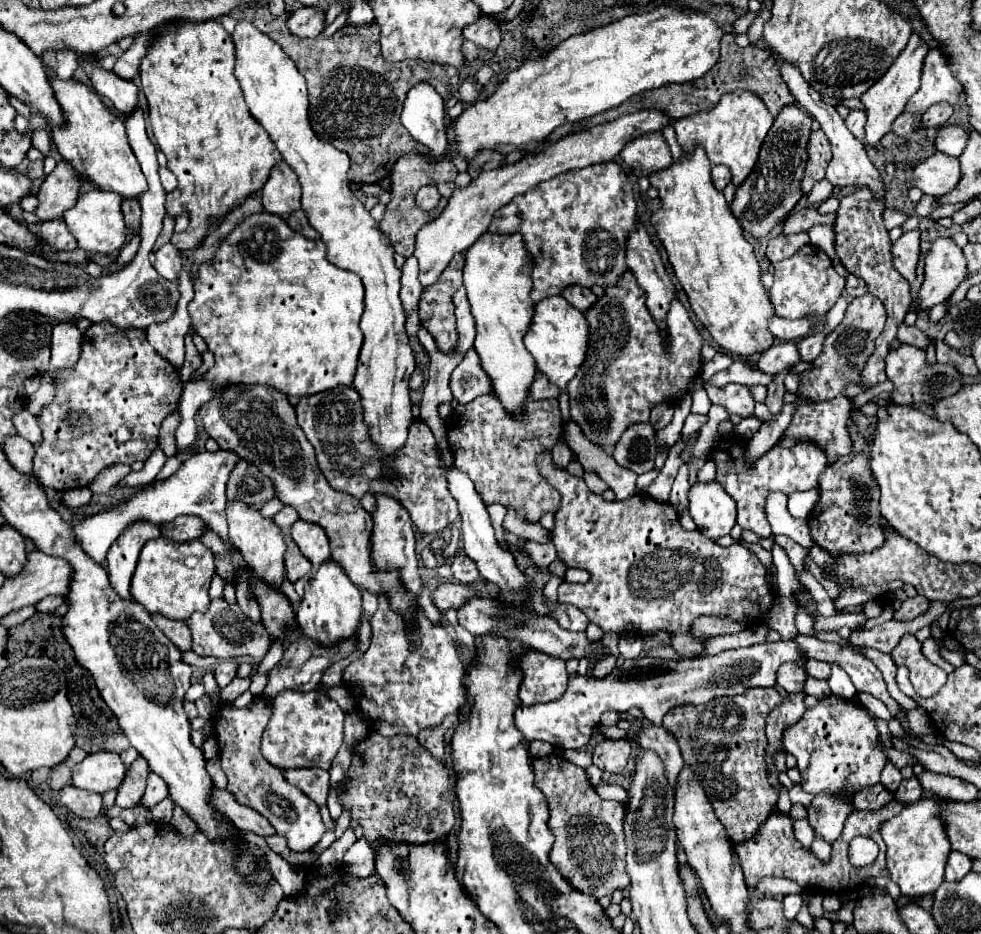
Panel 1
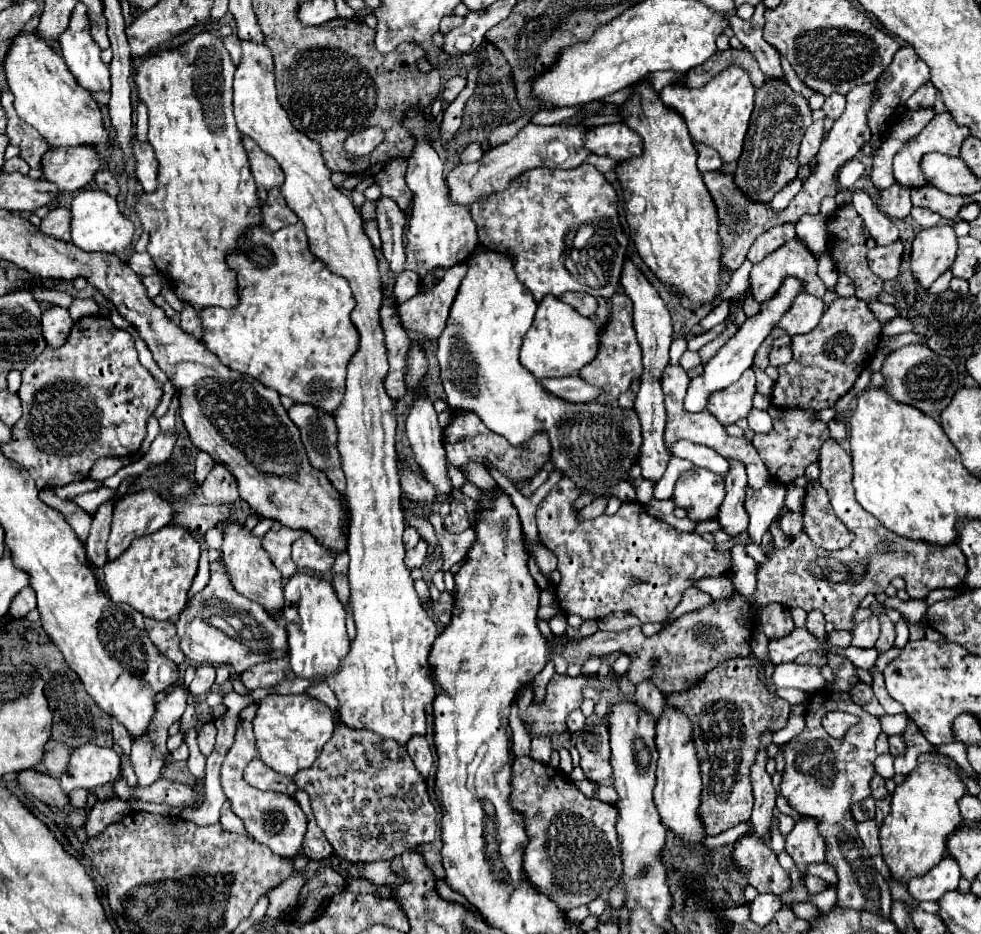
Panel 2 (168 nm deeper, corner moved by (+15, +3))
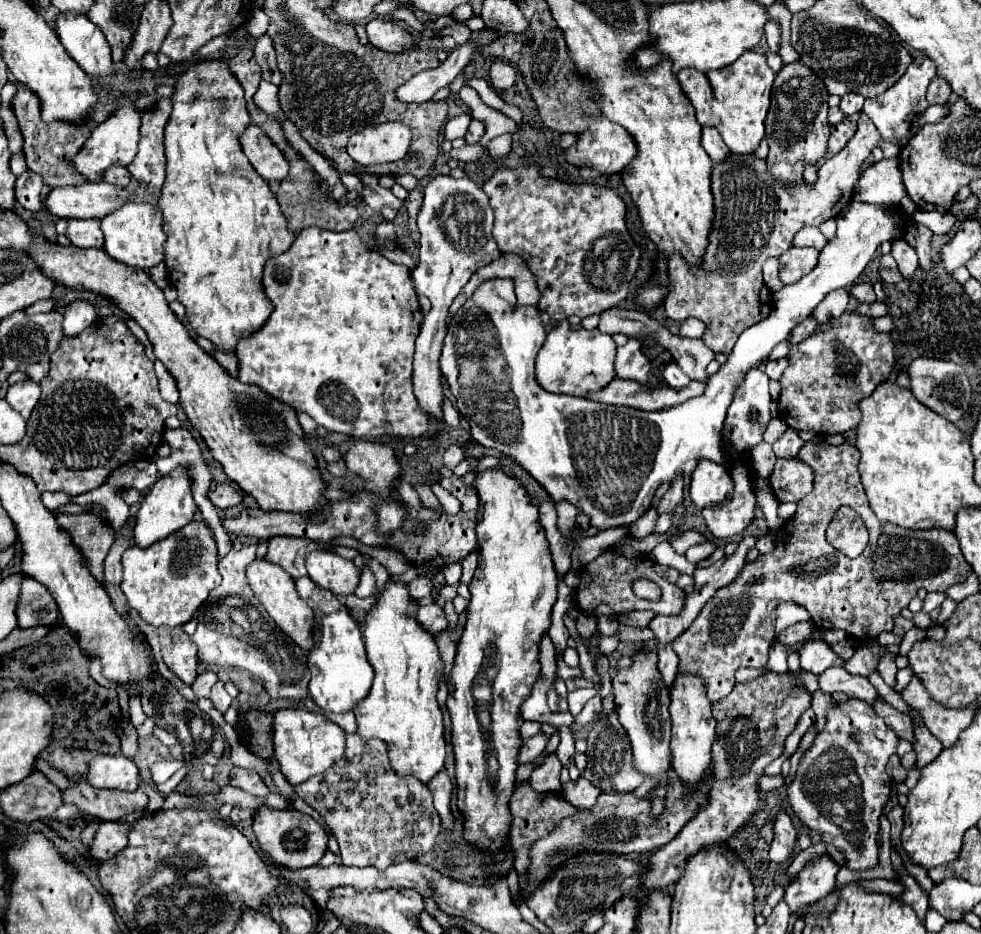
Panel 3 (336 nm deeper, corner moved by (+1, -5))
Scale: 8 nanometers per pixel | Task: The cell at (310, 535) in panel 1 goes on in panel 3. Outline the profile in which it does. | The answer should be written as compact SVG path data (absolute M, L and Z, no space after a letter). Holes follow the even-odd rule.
M324 549L308 555L306 569L318 587L334 595L352 595L360 583L360 569L352 561Z

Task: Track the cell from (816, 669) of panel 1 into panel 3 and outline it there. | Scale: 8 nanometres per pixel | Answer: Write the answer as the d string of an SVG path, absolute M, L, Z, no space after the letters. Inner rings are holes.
M822 639L804 641L798 653L800 653L800 667L816 675L820 675L832 665L842 665L842 657L836 655Z

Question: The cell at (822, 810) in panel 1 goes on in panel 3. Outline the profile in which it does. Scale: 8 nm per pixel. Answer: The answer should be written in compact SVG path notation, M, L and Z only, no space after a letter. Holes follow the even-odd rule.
M828 855L812 859L784 893L790 911L796 913L832 893L836 887L836 873L838 867L834 867L834 861Z

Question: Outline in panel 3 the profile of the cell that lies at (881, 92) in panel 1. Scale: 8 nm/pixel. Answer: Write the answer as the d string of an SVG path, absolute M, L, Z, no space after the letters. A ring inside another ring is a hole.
M862 113L858 119L858 131L848 141L848 145L836 153L832 159L826 159L816 175L816 183L808 185L804 179L784 185L778 183L768 171L766 171L766 159L752 155L738 155L730 153L722 163L712 165L712 195L714 195L714 221L710 229L708 247L704 253L704 259L698 267L690 267L682 255L668 257L668 269L670 269L670 295L664 301L666 315L670 319L682 321L688 317L696 317L706 325L706 333L702 335L702 341L706 347L710 347L714 353L730 355L738 335L752 327L754 323L760 323L770 315L772 307L772 293L768 291L764 279L762 279L762 265L770 257L780 257L786 249L792 247L792 237L798 229L804 227L818 227L822 221L836 217L848 203L852 201L854 185L860 179L860 165L868 159L872 149L879 145L883 150L884 158L893 158L901 151L900 144L888 143L880 139L878 129L868 129L868 117Z

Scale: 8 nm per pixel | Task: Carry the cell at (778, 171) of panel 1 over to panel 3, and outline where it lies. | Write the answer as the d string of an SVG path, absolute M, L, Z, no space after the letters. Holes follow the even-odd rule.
M804 63L784 65L772 87L772 105L766 119L768 133L768 171L780 181L798 181L806 163L818 163L826 153L830 135L828 123L828 91L822 79Z

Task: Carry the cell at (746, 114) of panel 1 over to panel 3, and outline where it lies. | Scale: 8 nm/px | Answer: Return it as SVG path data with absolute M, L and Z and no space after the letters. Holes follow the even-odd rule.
M746 51L738 63L723 69L712 70L706 75L702 71L680 71L678 81L696 109L698 123L714 125L724 143L734 153L754 153L764 137L764 121L770 107L770 89L774 83L774 71L768 67L766 57L756 51Z

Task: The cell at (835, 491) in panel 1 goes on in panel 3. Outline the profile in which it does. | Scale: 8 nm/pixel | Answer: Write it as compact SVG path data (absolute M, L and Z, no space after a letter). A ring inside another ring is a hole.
M840 507L826 529L828 543L844 555L858 557L868 545L868 531L860 515L850 507Z

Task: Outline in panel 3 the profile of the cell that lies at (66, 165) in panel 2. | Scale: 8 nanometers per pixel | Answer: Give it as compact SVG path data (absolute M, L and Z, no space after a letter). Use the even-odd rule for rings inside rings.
M126 105L126 107L120 107L116 113L112 113L102 125L98 125L94 129L90 139L84 143L84 147L72 161L74 161L76 169L88 181L96 181L104 175L104 171L110 165L114 165L118 161L124 165L130 165L138 153L138 139L140 139L140 113L134 105Z

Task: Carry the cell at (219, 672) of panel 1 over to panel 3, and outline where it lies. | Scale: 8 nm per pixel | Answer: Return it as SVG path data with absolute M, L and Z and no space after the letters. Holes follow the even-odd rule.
M218 681L214 687L212 687L212 693L210 693L210 701L214 703L214 707L224 715L226 713L226 709L230 707L230 703L232 703L232 697L226 693L226 689L224 689L224 683L222 681Z

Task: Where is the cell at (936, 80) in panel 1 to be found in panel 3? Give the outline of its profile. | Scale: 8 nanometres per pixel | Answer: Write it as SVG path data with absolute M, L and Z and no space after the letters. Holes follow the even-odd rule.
M916 57L906 75L894 85L890 87L890 91L884 91L882 95L874 97L874 99L866 99L862 111L872 119L872 123L878 127L880 135L884 141L892 141L892 143L898 143L902 137L908 135L906 131L906 123L912 123L916 115L920 115L930 103L926 101L926 89L932 81L932 77L936 75L936 65L928 59L928 57Z

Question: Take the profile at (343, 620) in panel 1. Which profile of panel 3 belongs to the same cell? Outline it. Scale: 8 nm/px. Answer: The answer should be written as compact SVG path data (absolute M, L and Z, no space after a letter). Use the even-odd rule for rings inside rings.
M298 577L296 591L314 609L318 621L314 633L314 649L308 653L308 667L312 671L310 697L314 705L326 713L354 711L354 707L370 693L374 679L374 669L366 659L362 631L348 615L348 609L340 603L340 599L334 593L320 589L310 577Z

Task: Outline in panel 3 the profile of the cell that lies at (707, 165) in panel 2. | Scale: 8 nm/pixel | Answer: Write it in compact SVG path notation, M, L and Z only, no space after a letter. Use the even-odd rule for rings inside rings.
M704 127L704 129L702 129L702 147L706 149L706 153L710 155L710 159L712 159L714 163L726 159L728 153L730 153L730 149L726 147L726 143L724 143L722 137L718 135L716 127Z

